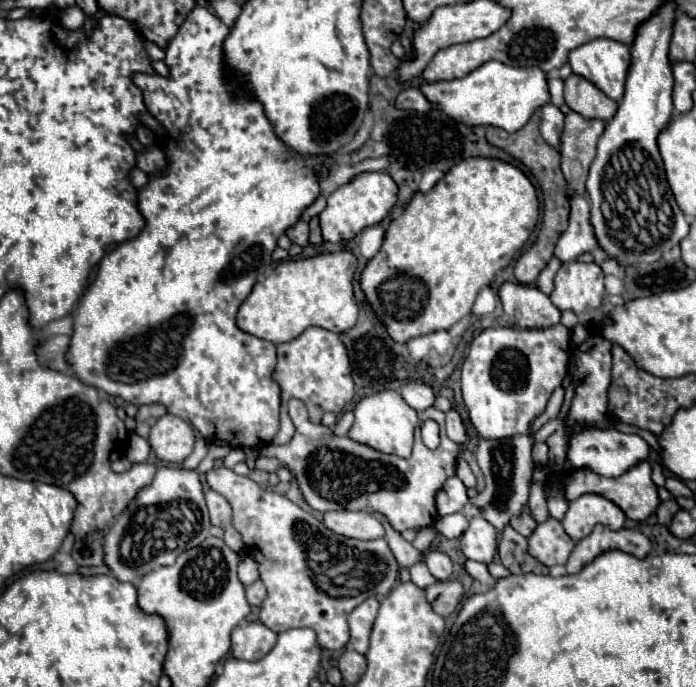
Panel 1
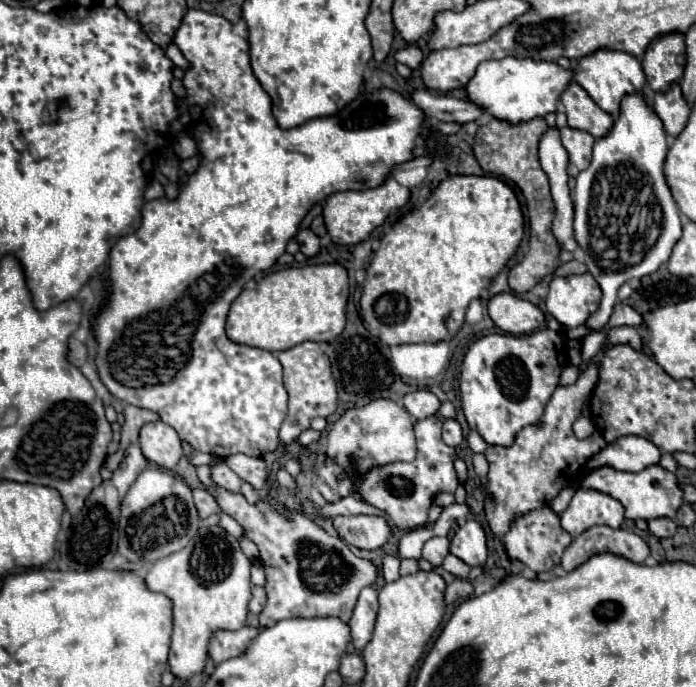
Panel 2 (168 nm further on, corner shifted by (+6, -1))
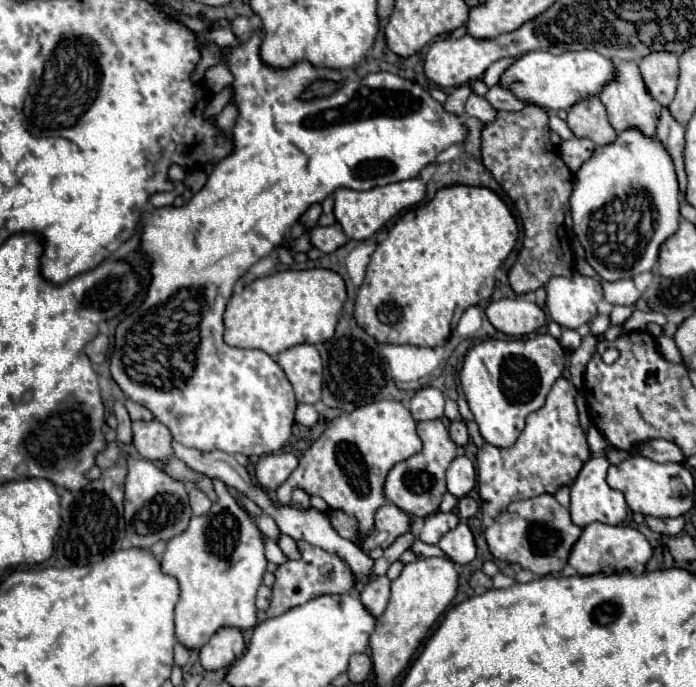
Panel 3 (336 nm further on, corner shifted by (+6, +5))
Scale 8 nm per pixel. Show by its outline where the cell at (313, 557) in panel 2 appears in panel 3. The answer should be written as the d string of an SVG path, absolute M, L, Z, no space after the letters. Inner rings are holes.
M297 540L297 548L301 558L299 560L287 560L283 564L277 566L275 570L275 584L273 584L273 598L271 598L271 606L267 610L267 616L281 616L287 610L305 604L311 598L317 598L321 594L351 594L355 590L355 576L351 574L347 562L343 558L339 558L337 554L325 552L321 548L311 546L305 540Z

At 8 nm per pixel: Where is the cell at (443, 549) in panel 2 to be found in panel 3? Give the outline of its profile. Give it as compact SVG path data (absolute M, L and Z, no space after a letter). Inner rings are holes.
M435 512L429 518L425 518L423 530L419 532L419 540L425 544L439 544L441 536L445 536L451 528L459 524L459 518L453 512Z

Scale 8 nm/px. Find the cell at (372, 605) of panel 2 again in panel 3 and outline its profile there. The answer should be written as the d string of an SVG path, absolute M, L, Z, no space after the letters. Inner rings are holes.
M373 576L363 590L359 592L359 600L361 604L371 612L373 618L379 618L387 606L389 600L389 580L387 576Z

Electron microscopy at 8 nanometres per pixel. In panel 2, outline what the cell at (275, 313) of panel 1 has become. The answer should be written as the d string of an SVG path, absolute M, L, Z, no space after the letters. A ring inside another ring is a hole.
M319 264L303 268L285 268L265 276L255 290L243 290L237 300L233 300L227 316L227 336L245 346L261 348L267 352L289 350L301 342L329 342L337 338L345 328L345 306L349 298L347 270L341 264Z

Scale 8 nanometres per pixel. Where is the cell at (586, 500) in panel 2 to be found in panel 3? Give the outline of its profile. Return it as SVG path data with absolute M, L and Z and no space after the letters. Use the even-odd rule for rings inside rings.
M589 426L587 438L589 438L589 448L591 448L591 460L583 466L581 474L577 476L577 480L571 486L571 506L569 506L571 520L579 528L585 528L591 522L603 522L603 524L613 524L613 526L621 524L627 516L627 504L625 504L623 492L609 488L607 482L605 482L605 474L607 474L607 468L609 468L609 462L605 458L607 442L595 426Z

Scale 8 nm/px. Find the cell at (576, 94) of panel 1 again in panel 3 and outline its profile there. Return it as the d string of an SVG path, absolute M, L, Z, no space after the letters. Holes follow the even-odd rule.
M587 96L575 102L569 108L567 124L577 138L593 138L593 142L599 146L613 142L613 138L617 136L607 120L605 106L597 96Z

